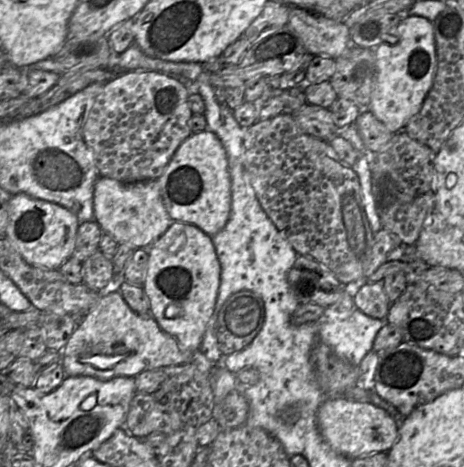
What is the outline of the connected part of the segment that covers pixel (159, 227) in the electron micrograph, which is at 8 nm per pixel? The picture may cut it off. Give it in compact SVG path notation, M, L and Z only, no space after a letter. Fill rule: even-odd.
M101 176L94 185L93 207L94 221L99 224L103 233L109 234L118 244L126 244L136 249L154 243L165 233L171 224L177 222L172 220L167 213L157 179L139 182L120 182Z

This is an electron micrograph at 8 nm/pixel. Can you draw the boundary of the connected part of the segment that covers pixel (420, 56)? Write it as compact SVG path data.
M409 15L391 30L390 35L397 37L395 44L382 42L374 48L376 81L368 110L392 133L398 133L420 111L433 85L437 56L432 21L426 18Z

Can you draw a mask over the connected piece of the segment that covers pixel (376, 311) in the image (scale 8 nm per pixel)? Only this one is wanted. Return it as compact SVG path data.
M367 282L353 290L354 307L367 316L385 320L390 301L381 282Z

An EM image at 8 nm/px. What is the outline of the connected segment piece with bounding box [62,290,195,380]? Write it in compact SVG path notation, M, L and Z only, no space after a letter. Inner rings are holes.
M119 290L100 298L88 312L85 320L75 328L62 351L62 366L66 376L90 376L100 380L120 376L135 377L143 371L194 361L193 352L185 350L173 337L163 332L151 315L140 316L135 313L125 302Z

